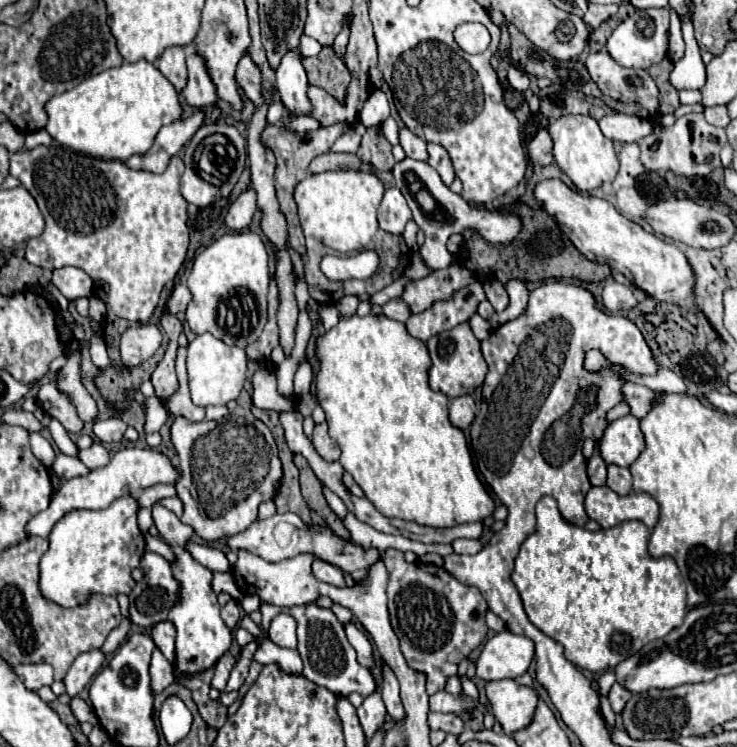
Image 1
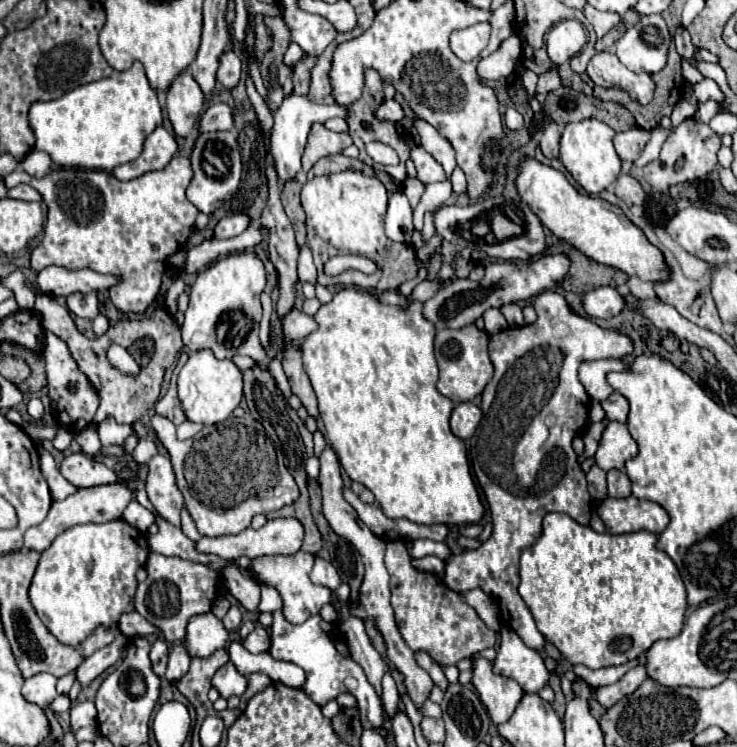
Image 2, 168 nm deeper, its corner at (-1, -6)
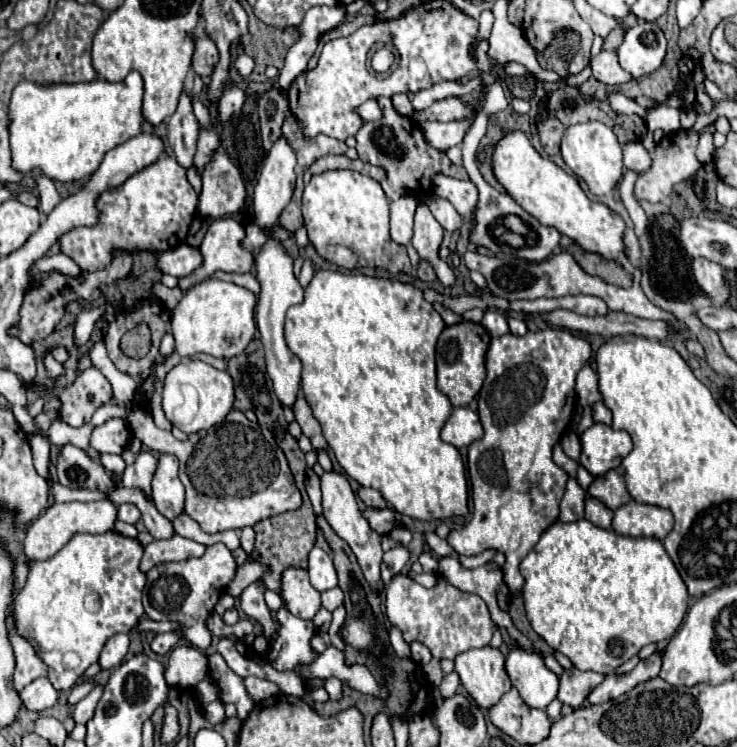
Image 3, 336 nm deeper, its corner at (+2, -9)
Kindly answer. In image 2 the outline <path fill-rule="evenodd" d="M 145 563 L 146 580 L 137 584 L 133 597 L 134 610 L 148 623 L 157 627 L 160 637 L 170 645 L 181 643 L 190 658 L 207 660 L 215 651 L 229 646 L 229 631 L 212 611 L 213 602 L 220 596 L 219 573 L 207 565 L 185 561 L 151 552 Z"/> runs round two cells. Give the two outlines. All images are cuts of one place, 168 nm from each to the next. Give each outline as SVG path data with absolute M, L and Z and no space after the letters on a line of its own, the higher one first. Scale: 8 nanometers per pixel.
M154 552L147 559L144 566L147 577L143 583L137 584L133 597L134 610L157 627L160 637L165 638L170 645L181 643L189 618L210 611L213 602L220 596L219 573L215 573L207 565Z
M208 611L189 618L181 644L190 658L207 660L215 651L229 646L228 633L222 620Z

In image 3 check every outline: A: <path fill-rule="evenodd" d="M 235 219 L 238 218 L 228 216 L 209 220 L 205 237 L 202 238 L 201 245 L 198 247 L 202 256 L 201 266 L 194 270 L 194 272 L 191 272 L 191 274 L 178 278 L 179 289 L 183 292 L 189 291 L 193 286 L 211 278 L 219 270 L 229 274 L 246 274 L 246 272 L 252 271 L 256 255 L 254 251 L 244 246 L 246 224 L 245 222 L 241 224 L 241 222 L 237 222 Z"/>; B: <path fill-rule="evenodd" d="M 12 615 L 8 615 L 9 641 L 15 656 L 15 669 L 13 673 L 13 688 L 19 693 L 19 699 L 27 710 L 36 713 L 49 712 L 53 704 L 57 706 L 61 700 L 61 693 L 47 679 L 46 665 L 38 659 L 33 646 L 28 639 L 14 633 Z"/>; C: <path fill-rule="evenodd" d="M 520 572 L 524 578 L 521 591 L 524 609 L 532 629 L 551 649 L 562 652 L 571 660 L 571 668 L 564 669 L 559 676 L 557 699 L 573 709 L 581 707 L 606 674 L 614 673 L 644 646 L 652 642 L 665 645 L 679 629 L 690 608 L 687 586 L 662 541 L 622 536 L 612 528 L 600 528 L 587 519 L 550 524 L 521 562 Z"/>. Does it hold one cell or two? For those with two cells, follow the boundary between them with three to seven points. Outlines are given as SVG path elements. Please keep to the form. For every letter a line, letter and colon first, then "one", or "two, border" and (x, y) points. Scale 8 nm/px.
A: one
B: two, border (45, 677), (41, 676), (33, 679), (20, 693)
C: two, border (572, 665), (582, 670), (590, 669), (604, 675)

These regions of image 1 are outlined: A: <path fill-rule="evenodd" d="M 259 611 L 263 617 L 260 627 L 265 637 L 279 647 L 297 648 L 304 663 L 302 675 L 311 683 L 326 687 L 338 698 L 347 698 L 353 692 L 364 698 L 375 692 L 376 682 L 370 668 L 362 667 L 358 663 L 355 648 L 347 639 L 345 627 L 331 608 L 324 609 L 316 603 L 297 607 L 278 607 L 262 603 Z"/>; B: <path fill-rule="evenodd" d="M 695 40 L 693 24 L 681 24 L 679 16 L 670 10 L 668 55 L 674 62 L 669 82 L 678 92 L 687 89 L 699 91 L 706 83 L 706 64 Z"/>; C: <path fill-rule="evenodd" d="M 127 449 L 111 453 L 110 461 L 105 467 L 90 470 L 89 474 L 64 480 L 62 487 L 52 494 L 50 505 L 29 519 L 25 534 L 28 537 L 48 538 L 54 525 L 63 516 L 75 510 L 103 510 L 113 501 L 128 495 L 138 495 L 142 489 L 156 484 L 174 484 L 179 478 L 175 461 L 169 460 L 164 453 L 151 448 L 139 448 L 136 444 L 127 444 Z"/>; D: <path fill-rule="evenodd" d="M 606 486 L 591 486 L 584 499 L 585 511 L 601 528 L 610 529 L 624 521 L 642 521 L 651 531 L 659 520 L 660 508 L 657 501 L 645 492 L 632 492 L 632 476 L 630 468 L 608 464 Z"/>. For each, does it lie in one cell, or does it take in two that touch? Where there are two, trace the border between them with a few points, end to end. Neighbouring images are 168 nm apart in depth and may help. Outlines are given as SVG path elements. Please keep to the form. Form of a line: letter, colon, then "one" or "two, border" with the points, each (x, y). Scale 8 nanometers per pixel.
A: two, border (264, 633), (277, 614), (280, 612), (289, 614), (295, 621), (296, 647)
B: two, border (682, 24), (681, 34), (685, 43), (685, 49), (683, 55), (674, 62)
C: one
D: two, border (606, 486), (609, 486), (621, 495), (632, 492)

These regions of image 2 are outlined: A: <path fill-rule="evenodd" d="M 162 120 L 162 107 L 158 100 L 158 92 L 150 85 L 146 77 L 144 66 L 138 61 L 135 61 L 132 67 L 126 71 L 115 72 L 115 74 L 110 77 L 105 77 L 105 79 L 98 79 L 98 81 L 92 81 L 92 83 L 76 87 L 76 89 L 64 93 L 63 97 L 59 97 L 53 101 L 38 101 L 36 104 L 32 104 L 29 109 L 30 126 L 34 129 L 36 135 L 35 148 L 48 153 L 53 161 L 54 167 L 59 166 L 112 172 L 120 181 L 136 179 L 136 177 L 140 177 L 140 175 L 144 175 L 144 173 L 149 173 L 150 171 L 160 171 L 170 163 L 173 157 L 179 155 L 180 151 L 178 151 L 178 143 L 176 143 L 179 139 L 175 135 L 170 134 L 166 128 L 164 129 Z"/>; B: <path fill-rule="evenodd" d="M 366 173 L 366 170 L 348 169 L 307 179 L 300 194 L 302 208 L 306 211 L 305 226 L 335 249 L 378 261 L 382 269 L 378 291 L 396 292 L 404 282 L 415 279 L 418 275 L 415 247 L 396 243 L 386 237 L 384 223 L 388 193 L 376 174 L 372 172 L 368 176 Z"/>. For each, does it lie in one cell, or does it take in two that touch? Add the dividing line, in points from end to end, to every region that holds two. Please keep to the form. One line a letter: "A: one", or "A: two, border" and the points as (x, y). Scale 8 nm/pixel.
A: two, border (161, 126), (159, 125), (146, 138), (142, 152), (134, 160), (124, 162), (112, 171)
B: one

